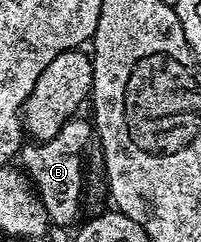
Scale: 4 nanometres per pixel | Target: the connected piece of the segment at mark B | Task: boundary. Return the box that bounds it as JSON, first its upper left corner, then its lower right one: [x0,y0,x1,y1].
[19,115,95,226]

